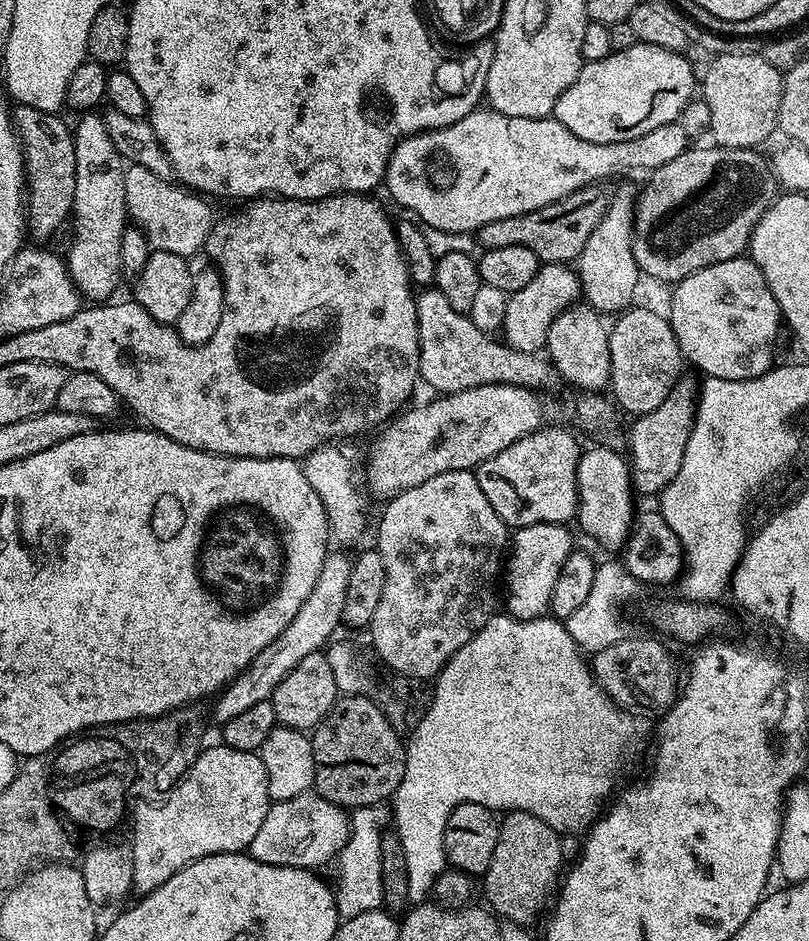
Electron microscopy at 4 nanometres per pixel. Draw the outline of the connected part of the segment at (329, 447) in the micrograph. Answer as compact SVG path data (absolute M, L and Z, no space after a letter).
M329 442L320 445L308 456L303 457L302 467L306 482L314 486L328 515L330 536L337 545L348 546L364 532L368 524L368 500L365 485L362 483L362 448L356 442Z

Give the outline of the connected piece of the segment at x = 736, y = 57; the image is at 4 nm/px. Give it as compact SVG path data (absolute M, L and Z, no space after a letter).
M728 50L713 55L709 60L712 61L708 69L702 72L702 92L704 88L708 124L716 139L713 141L722 148L755 149L772 131L777 131L782 106L783 75L755 51Z

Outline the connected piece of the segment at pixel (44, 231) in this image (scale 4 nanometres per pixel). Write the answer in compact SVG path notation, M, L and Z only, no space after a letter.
M17 103L15 105L14 111L12 113L12 122L13 125L19 135L20 138L20 147L24 149L24 174L26 177L26 232L29 237L32 236L33 241L36 242L48 242L44 240L48 240L52 235L55 234L56 231L59 230L60 227L63 226L64 223L69 223L70 217L73 215L72 211L72 203L74 202L74 178L76 175L74 174L74 132L70 127L70 124L67 124L66 121L63 120L63 115L47 112L46 110L34 110L34 106L30 106L29 104Z

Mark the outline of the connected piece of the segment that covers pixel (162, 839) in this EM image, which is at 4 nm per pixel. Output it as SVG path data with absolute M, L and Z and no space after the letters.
M220 742L217 743L217 748L205 747L184 779L163 799L159 802L140 802L137 805L136 813L135 808L131 813L130 855L134 858L132 887L137 893L143 894L153 892L162 886L162 882L166 882L166 878L178 874L178 870L198 858L223 852L244 852L248 844L254 842L254 834L258 834L262 818L266 818L270 807L266 766L259 754L234 750Z

